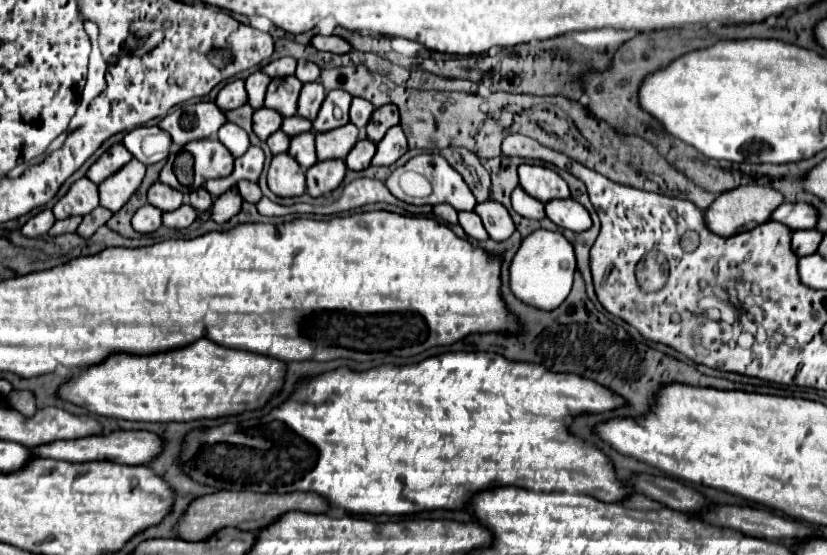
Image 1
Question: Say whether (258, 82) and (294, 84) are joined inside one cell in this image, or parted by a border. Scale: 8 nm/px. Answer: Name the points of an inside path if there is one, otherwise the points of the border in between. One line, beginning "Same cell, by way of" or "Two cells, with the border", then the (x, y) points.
Two cells, with the border (263, 107), (265, 102), (265, 95), (268, 86), (270, 85), (271, 79)

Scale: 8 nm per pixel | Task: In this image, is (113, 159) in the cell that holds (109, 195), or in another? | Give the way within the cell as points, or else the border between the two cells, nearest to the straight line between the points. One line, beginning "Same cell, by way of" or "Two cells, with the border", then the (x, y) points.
Two cells, with the border (99, 185), (106, 178), (109, 178), (112, 174), (126, 166), (133, 157)

